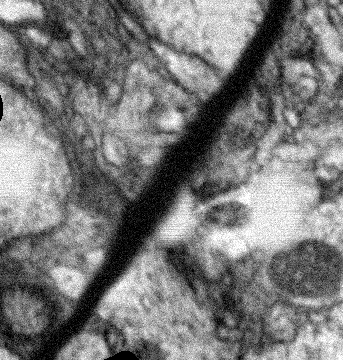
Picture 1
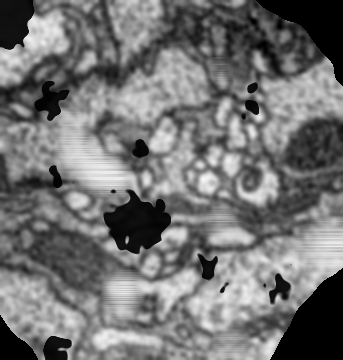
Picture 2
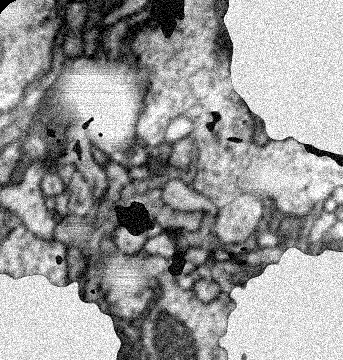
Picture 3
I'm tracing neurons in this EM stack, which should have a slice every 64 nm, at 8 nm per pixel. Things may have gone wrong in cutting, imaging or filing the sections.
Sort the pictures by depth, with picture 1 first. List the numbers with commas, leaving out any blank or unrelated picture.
1, 2, 3

